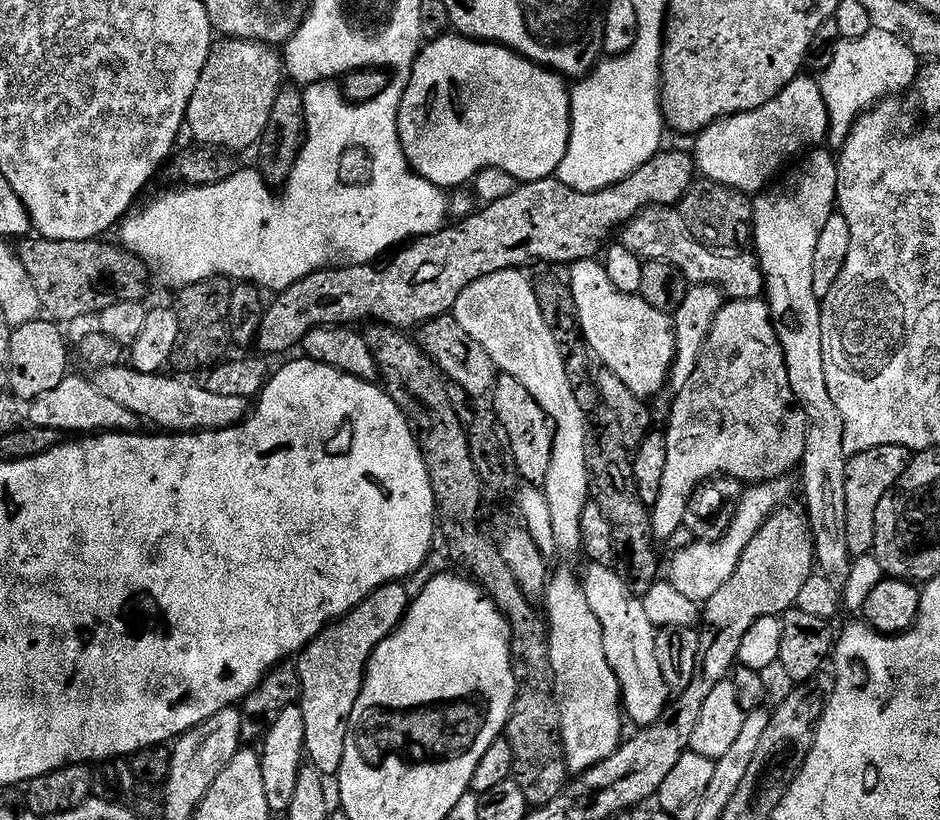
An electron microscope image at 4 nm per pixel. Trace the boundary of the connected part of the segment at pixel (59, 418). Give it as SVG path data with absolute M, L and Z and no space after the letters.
M75 374L65 376L62 382L58 382L58 386L54 386L54 390L46 390L46 394L42 394L38 399L31 401L26 408L26 420L31 427L58 430L62 434L136 432L139 429L138 426L141 427L142 424L140 417L130 410L126 410L126 406L118 406L118 402L114 402L107 394L102 394L99 383L93 382L91 384L86 377L75 376Z

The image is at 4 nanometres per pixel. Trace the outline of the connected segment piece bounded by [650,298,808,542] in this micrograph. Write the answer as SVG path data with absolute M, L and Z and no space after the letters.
M767 299L728 300L725 303L712 323L696 369L685 384L679 385L677 392L680 393L672 404L666 427L666 474L662 474L662 490L650 508L654 534L660 542L670 539L676 531L684 528L686 510L692 496L703 484L721 474L748 486L787 477L787 472L803 461L807 444L807 416L791 392L786 358L783 357Z

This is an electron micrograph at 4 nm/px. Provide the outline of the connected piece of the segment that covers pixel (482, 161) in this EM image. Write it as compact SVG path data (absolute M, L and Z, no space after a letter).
M445 34L436 39L429 39L421 47L416 56L416 61L412 63L412 71L407 77L408 85L402 89L402 95L398 105L397 114L398 134L400 135L400 145L404 151L404 157L412 165L412 170L422 178L426 178L430 183L438 188L451 190L459 184L466 185L475 180L480 171L487 168L497 168L510 174L517 182L527 182L529 180L547 180L555 177L559 168L565 167L564 159L566 150L572 134L572 93L570 84L560 73L552 71L551 68L544 68L541 64L535 64L532 60L527 60L519 52L512 48L505 48L503 44L489 44L482 40L473 40L467 36L459 34Z

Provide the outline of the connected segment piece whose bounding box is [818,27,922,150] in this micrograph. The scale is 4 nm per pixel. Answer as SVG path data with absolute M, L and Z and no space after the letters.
M872 27L862 34L862 38L839 40L830 66L826 66L826 70L818 76L828 111L827 147L832 150L843 148L861 116L872 111L877 104L900 94L896 92L903 88L911 89L921 67L921 57L916 56L906 42L898 42L894 34L885 34L877 28Z

